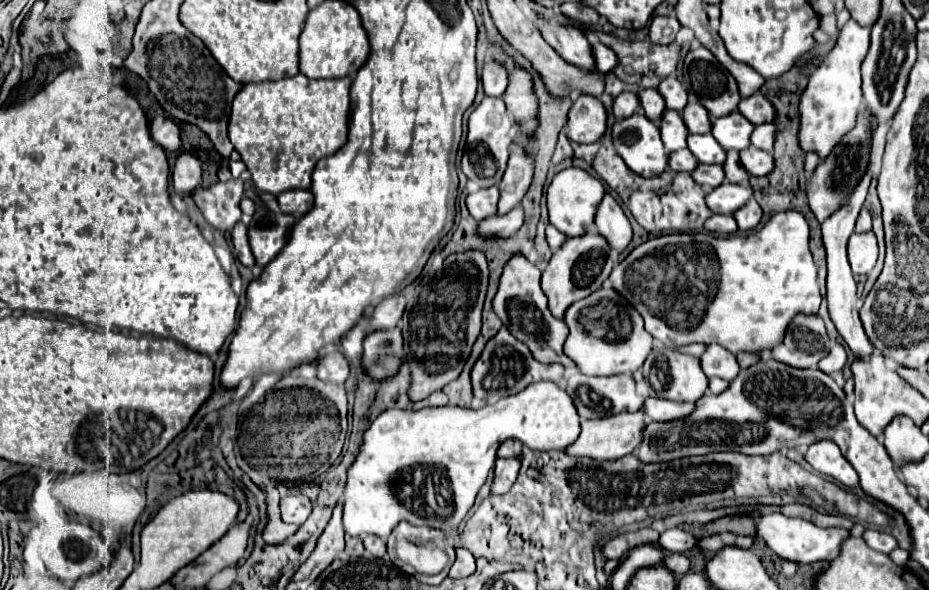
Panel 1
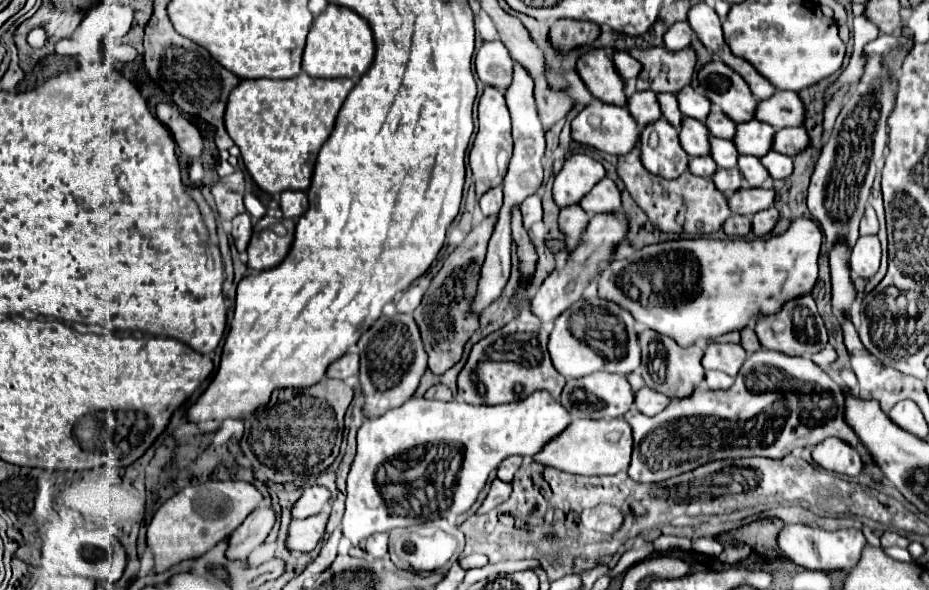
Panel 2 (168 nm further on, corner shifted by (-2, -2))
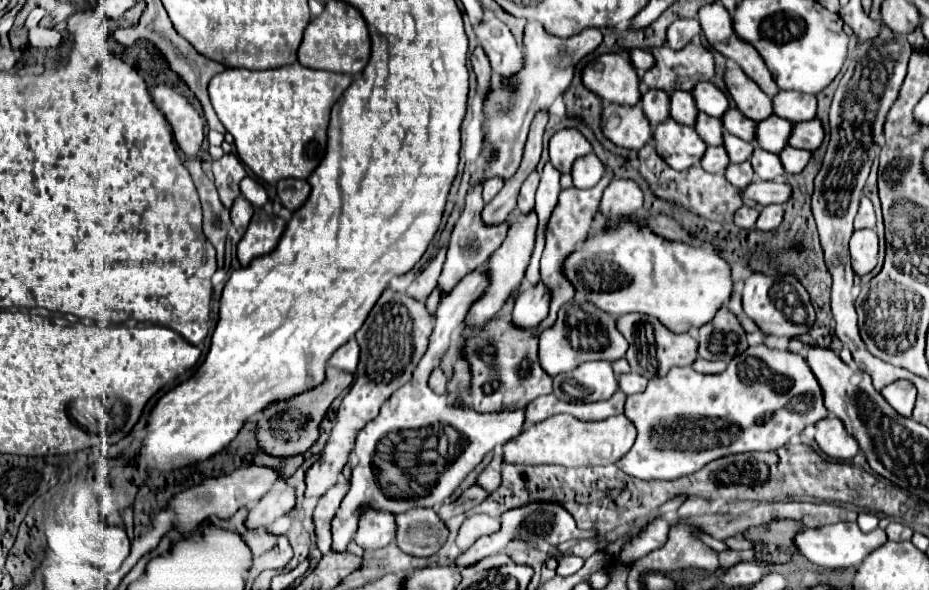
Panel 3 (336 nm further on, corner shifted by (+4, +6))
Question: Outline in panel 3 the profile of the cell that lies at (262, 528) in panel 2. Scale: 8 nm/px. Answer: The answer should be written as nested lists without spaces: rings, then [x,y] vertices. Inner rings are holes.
[[[287,486],[285,490],[271,490],[267,492],[251,510],[247,516],[247,526],[269,526],[275,518],[291,512],[295,506],[295,488]]]

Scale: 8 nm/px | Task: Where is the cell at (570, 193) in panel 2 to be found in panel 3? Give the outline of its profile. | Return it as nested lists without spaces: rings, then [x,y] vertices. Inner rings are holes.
[[[577,128],[557,130],[549,140],[549,156],[551,164],[559,172],[571,172],[575,158],[589,154],[593,148],[587,138]]]

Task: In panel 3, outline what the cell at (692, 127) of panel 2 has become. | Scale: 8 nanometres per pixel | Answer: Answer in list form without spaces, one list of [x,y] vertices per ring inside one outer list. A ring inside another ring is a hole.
[[[699,112],[695,130],[699,132],[699,136],[711,144],[711,146],[723,146],[723,120],[721,118],[713,118],[707,116],[703,112]]]

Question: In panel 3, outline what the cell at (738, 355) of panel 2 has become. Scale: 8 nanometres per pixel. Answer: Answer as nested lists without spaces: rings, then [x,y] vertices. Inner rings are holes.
[[[725,306],[719,308],[715,318],[699,328],[697,334],[699,356],[705,360],[731,362],[737,354],[745,352],[747,338],[739,318]]]

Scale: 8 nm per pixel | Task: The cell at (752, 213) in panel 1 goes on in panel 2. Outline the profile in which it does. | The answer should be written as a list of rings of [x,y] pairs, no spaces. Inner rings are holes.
[[[767,208],[767,210],[761,210],[761,212],[757,212],[755,216],[753,216],[753,220],[751,220],[751,224],[753,224],[753,234],[755,236],[765,236],[767,232],[771,232],[773,230],[773,226],[775,226],[775,222],[777,222],[777,210],[775,208]]]

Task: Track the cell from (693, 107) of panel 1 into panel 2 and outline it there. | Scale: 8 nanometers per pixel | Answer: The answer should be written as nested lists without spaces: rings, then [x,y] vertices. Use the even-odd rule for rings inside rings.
[[[711,108],[709,112],[709,118],[705,118],[705,126],[709,128],[709,134],[711,136],[717,136],[717,138],[727,138],[731,140],[735,136],[735,122],[731,122],[723,112],[721,108]]]

